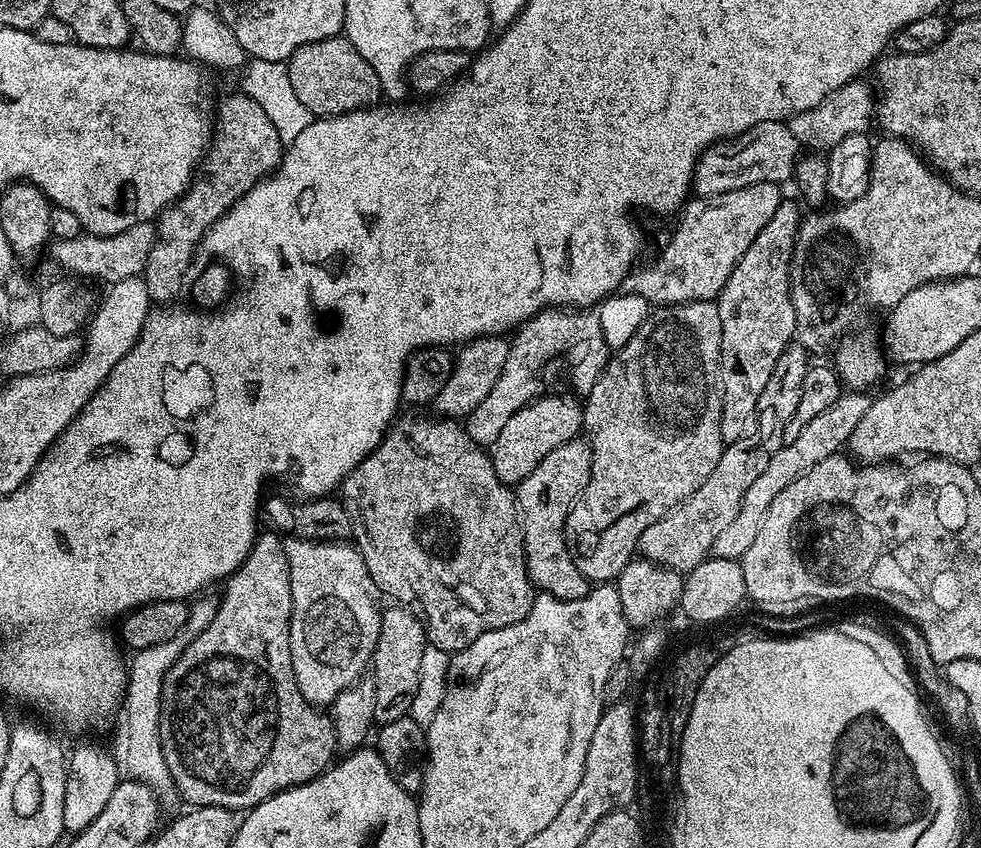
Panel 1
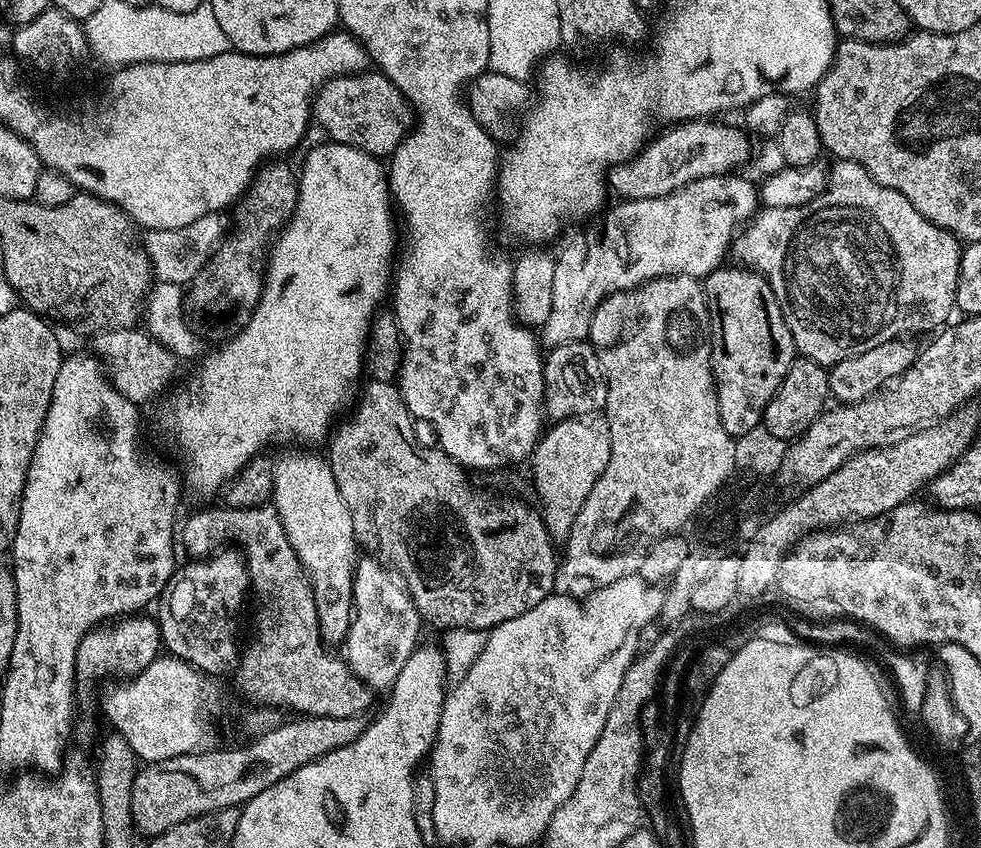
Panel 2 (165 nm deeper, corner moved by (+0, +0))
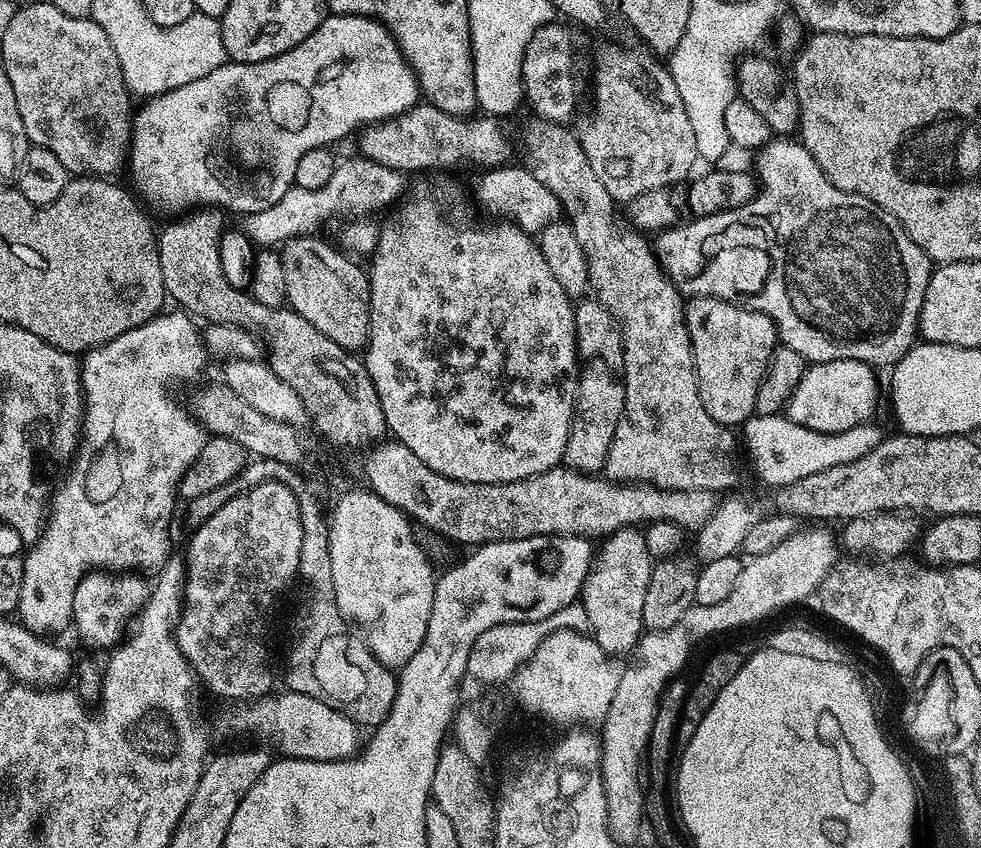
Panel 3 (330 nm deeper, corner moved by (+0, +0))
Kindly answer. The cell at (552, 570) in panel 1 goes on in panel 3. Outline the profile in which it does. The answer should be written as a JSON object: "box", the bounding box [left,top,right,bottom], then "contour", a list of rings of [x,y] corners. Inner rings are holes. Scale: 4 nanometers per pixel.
{"box":[563,358,624,473],"contour":[[[599,358],[585,363],[576,389],[576,408],[572,411],[572,425],[563,463],[574,472],[599,473],[614,442],[616,427],[623,419],[624,385],[618,379],[617,373]]]}

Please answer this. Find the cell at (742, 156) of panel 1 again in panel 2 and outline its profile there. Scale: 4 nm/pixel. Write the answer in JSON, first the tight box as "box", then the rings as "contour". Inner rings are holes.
{"box":[610,118,754,201],"contour":[[[701,118],[669,127],[668,132],[657,135],[646,144],[631,160],[613,167],[610,172],[610,188],[620,195],[621,201],[649,200],[659,196],[669,196],[690,182],[726,176],[740,170],[749,163],[754,146],[749,133],[743,127],[732,124],[712,124],[711,119]]]}

